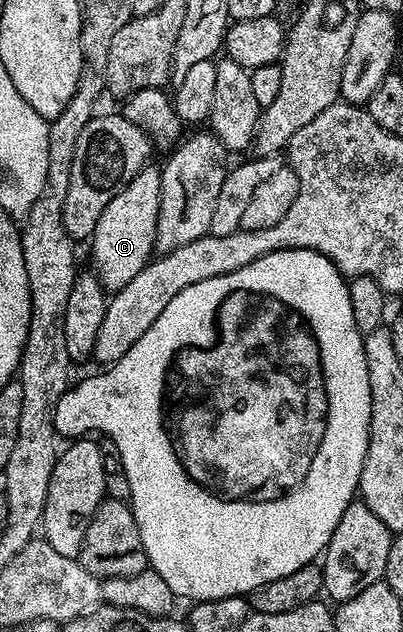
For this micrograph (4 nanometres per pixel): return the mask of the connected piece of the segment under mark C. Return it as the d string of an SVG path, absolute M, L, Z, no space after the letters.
M146 165L142 171L135 173L135 177L131 177L126 187L111 197L111 201L107 201L107 209L99 213L99 221L91 236L91 270L106 292L123 289L123 285L132 281L135 273L142 271L150 259L154 258L160 192L160 170L156 166L153 168L153 165Z

